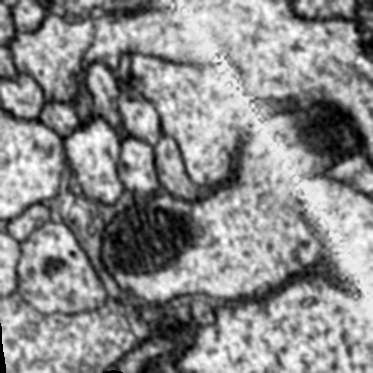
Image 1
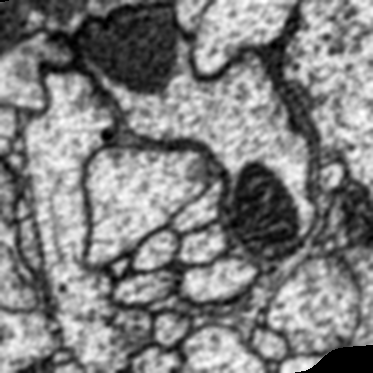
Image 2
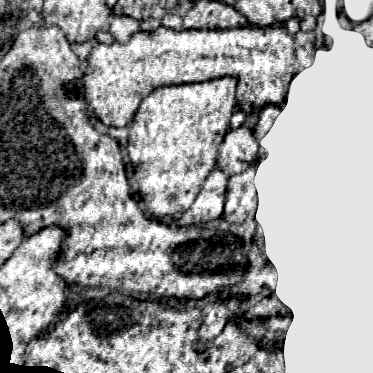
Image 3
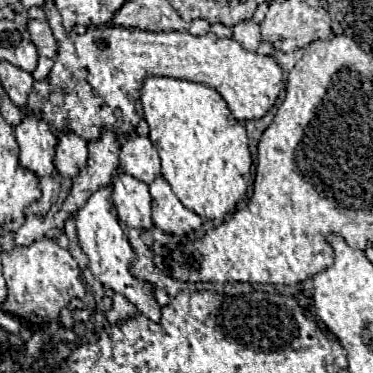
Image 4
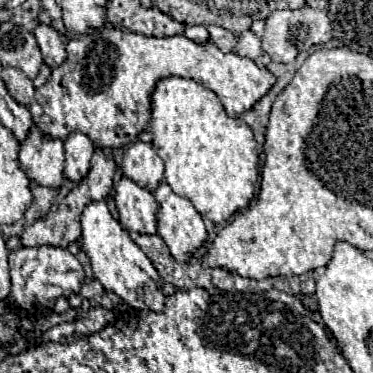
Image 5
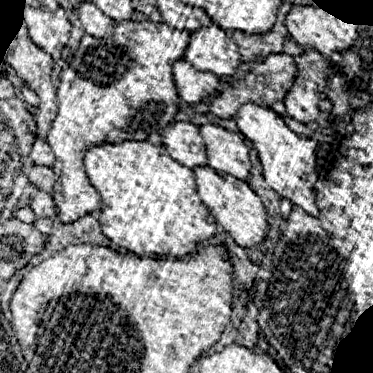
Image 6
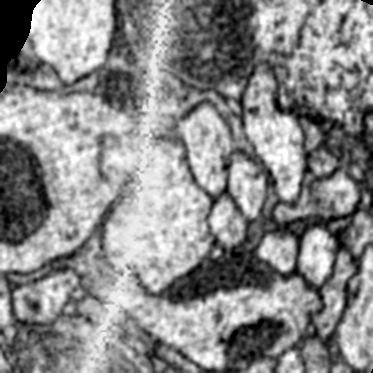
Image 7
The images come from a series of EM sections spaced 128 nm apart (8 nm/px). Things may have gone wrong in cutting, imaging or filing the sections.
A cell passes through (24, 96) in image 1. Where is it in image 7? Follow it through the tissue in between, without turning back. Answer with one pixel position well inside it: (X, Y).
(315, 263)

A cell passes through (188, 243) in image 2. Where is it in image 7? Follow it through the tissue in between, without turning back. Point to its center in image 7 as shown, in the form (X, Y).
(246, 183)

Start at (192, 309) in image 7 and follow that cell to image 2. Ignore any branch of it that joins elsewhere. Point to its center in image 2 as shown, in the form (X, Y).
(59, 140)

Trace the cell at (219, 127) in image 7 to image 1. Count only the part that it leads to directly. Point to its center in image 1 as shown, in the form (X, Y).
(172, 173)

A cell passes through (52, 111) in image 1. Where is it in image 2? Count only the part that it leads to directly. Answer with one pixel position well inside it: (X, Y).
(168, 329)

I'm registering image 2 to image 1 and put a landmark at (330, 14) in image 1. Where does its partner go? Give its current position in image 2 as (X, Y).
(30, 73)

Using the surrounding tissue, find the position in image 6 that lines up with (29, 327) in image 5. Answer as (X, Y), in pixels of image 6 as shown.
(366, 78)

